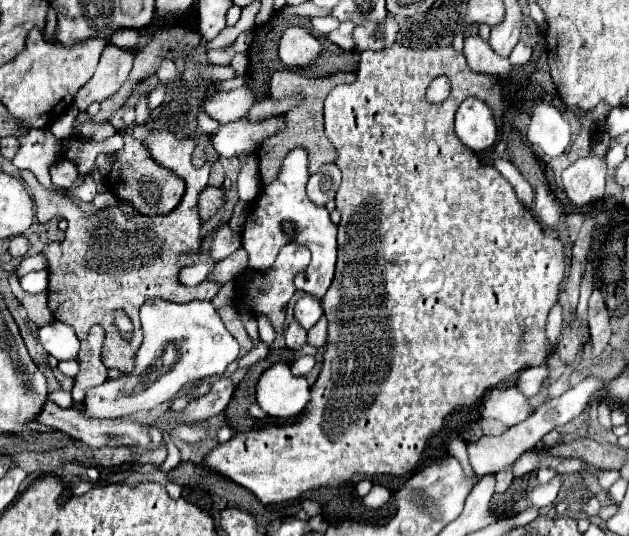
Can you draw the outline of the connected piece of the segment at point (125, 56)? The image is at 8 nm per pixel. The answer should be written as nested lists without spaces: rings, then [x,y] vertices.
[[[107,44],[93,78],[77,92],[73,106],[79,112],[85,112],[93,102],[103,102],[107,96],[117,92],[131,72],[133,56],[135,52],[125,52],[125,48]]]

